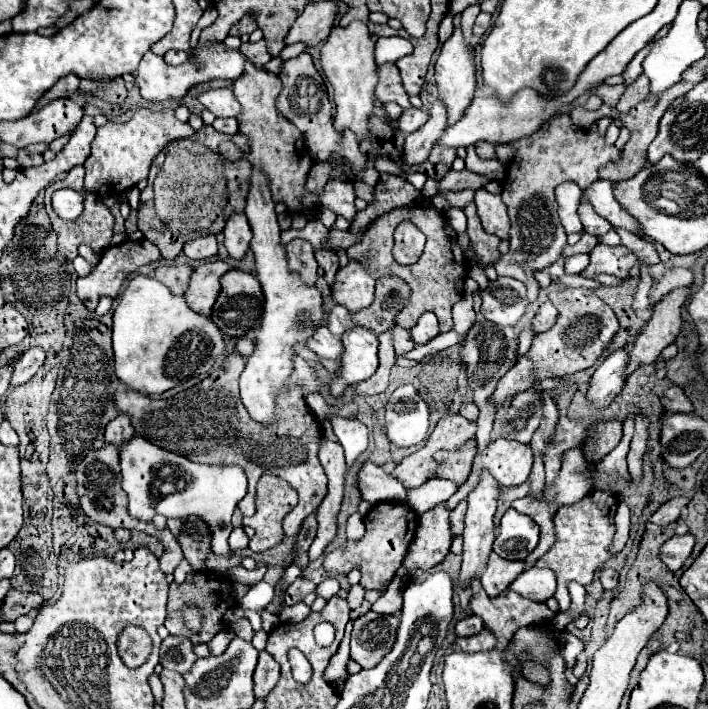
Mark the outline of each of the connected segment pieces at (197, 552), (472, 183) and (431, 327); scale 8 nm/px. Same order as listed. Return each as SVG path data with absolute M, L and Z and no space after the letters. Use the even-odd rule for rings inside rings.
M198 516L170 518L168 530L182 546L184 558L192 564L194 572L206 572L204 560L210 554L210 546L212 546L212 532L208 524Z
M450 170L450 172L440 180L440 184L438 184L438 194L446 194L446 192L454 192L454 190L464 190L464 188L478 190L478 188L482 188L486 182L488 182L486 176L474 174L474 172L470 172L470 170L462 170L462 172Z
M422 314L418 324L410 330L412 338L416 344L426 344L428 340L432 340L434 336L438 336L438 320L434 314Z

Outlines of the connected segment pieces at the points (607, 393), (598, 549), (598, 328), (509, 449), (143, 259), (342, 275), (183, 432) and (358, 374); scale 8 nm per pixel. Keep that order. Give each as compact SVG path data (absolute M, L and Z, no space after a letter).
M622 346L608 354L590 378L588 398L598 406L608 406L624 388L624 372L628 368L628 348Z
M588 492L580 502L572 506L562 506L556 516L556 544L536 562L538 568L552 568L556 572L558 588L554 598L558 600L560 612L570 608L568 582L578 582L588 586L594 578L594 572L602 568L614 554L610 552L610 544L614 540L614 514L618 508L618 496L610 492Z
M588 288L552 292L550 302L558 308L558 320L548 332L542 332L534 338L530 352L526 356L520 356L516 366L508 370L508 374L504 374L504 378L498 382L494 394L490 396L490 404L496 410L514 394L524 392L546 378L574 374L590 368L618 332L618 320L612 308L594 296L594 292Z
M502 440L502 446L496 446L500 442L492 442L486 446L482 454L474 458L472 472L468 480L458 488L458 492L446 502L446 506L452 510L462 498L470 494L472 488L476 488L482 470L490 470L490 474L498 480L500 486L518 486L528 480L528 474L532 470L532 450L526 444L520 444L516 440Z
M126 240L126 242L122 242L120 246L110 246L108 250L102 252L100 264L98 264L88 276L78 278L78 298L80 298L90 310L94 310L100 296L106 294L106 296L116 298L116 294L118 294L118 290L120 290L120 286L122 286L122 282L126 280L128 274L132 274L132 272L136 272L140 266L150 264L150 262L156 262L156 260L160 260L160 250L158 250L150 240L138 240L138 242Z
M348 260L348 264L342 266L336 274L332 296L350 312L358 312L374 302L374 286L376 280L368 274L364 266L356 260Z
M230 354L226 362L206 380L172 398L150 398L134 390L124 390L116 392L114 400L120 412L132 416L136 434L148 438L152 444L200 464L240 466L248 476L248 494L238 502L244 516L252 516L256 512L256 484L260 476L272 474L286 480L300 498L296 508L286 514L286 536L294 538L300 532L302 520L320 506L328 492L328 478L318 460L322 428L304 400L308 394L318 392L324 382L304 358L295 356L294 376L291 376L284 398L280 398L280 406L284 406L280 412L280 422L264 428L248 416L238 396L238 376L242 370L244 360L238 354Z
M354 326L342 336L344 358L340 360L338 380L330 384L334 396L342 396L344 388L370 378L378 368L378 334L370 328Z

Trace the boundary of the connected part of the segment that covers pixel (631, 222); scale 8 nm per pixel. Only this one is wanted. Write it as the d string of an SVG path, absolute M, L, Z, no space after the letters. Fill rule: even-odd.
M598 180L594 182L592 188L588 188L588 198L594 206L594 210L604 216L614 228L626 228L634 234L638 234L638 224L636 220L630 216L628 210L614 198L614 184L618 182L612 182L612 180Z

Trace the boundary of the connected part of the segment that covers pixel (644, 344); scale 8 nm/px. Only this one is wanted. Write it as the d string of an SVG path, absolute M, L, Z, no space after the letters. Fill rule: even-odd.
M690 286L678 288L666 294L658 304L654 304L650 322L644 326L644 330L632 344L630 362L638 362L640 366L652 364L668 344L676 342L682 328L680 306L688 296L690 296Z

